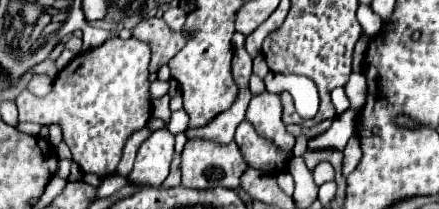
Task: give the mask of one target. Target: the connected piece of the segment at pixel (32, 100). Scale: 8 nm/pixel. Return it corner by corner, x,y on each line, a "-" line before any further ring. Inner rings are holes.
130,37
130,39
110,39
102,43
100,47
94,47
90,51
78,53
54,79
52,91
46,97
34,97
28,91
22,91
16,97
20,121
30,121
38,125
60,125
66,145
72,151
72,159
80,165
84,173
94,173
98,177
108,177
116,171
124,143
128,137
142,129
150,119
150,95
148,95
148,61
150,61
150,49
146,43

